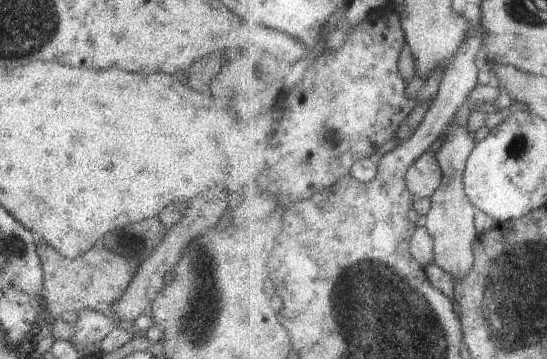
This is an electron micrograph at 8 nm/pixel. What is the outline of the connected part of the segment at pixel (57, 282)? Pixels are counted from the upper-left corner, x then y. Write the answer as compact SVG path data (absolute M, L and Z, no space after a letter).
M43 240L37 243L37 256L43 275L41 296L51 316L70 311L79 314L84 310L107 313L109 308L122 299L143 263L139 258L125 258L112 253L102 245L92 248L76 259L68 259Z

